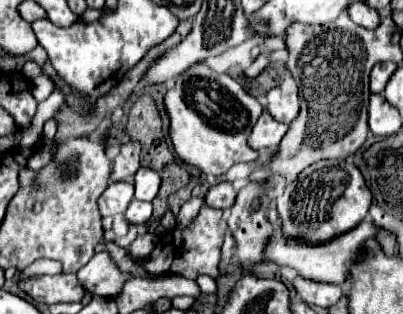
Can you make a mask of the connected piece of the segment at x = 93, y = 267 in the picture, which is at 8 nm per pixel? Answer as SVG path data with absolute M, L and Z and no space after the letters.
M105 252L95 254L91 262L77 272L77 280L87 292L91 294L95 292L105 298L115 296L121 290L125 278L131 278L131 276L121 272Z

